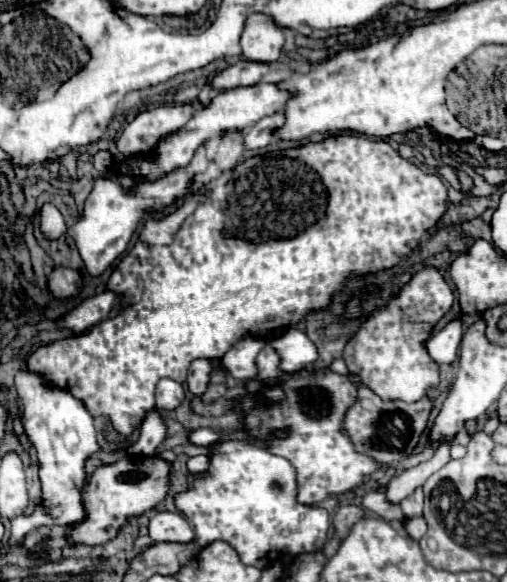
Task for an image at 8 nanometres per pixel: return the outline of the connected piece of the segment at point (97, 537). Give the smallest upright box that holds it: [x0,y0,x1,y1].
[68,457,170,545]

